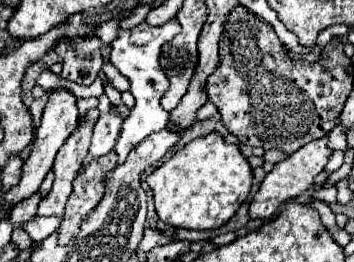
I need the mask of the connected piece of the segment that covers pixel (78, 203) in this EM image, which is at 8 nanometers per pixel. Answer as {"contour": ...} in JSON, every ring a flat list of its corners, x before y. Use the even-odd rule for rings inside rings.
{"contour":[[108,152,106,156,100,156,90,162,90,166,78,174,74,180,74,190,70,194,70,200,66,204,64,222,58,228,58,244,70,244,80,230,80,224,86,220,90,210,98,206,104,194,104,180,110,170,116,166,116,154]]}

